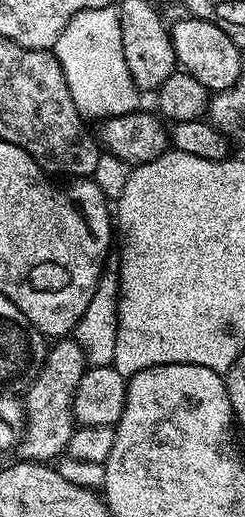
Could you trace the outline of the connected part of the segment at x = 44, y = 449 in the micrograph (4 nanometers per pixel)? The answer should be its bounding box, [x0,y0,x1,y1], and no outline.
[16,337,88,463]

